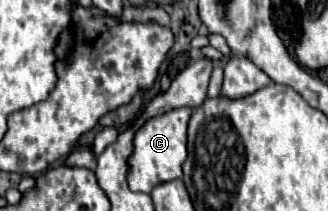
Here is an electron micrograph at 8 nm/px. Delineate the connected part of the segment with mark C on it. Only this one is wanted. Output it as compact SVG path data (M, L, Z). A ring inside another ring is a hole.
M189 107L171 109L159 117L151 117L137 129L133 137L133 153L129 157L127 181L133 191L151 193L153 187L183 177L181 165L187 157L187 123L191 117Z

